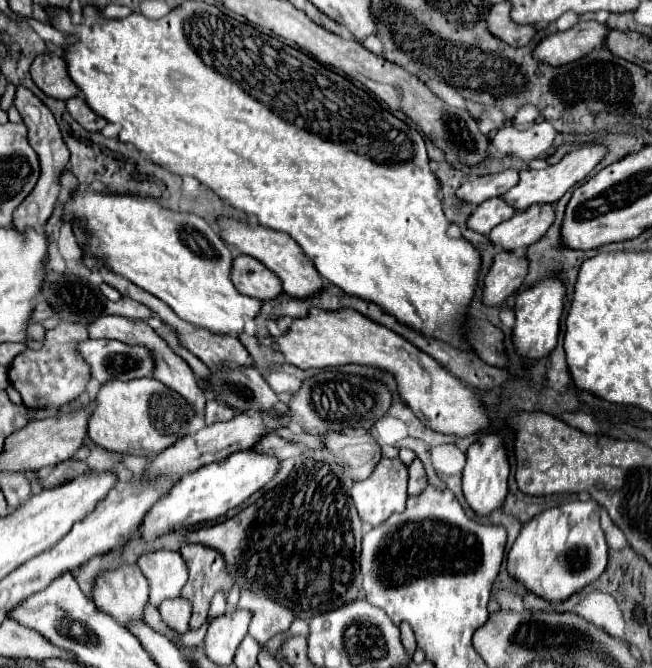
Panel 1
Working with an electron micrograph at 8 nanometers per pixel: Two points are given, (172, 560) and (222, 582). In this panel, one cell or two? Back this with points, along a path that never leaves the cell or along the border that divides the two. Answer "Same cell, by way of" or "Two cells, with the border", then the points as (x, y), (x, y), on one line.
Two cells, with the border (179, 551), (189, 571), (187, 583), (184, 585), (182, 592), (179, 592), (179, 597)

